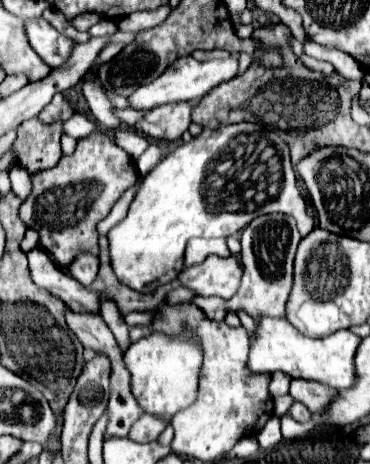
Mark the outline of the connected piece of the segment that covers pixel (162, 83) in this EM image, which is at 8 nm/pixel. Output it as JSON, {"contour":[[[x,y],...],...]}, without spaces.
{"contour":[[[186,56],[186,58],[178,58],[176,62],[172,62],[166,68],[166,72],[162,76],[158,76],[154,82],[140,86],[128,100],[130,100],[130,106],[136,110],[152,110],[152,108],[168,104],[168,102],[196,102],[196,100],[202,100],[212,88],[216,88],[218,84],[222,84],[226,80],[232,80],[234,76],[238,76],[236,58],[198,62],[192,56]]]}

